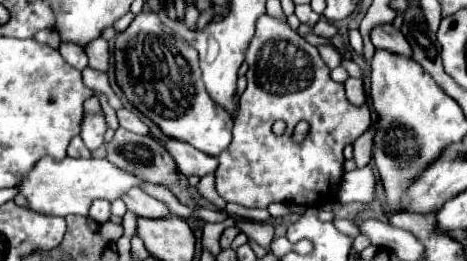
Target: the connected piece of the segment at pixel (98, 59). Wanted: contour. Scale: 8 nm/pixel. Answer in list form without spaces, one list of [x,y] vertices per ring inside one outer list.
[[[100,37],[96,41],[92,41],[88,47],[86,47],[86,55],[90,59],[90,67],[94,71],[100,71],[100,73],[108,73],[108,67],[110,67],[110,47],[108,43]]]

